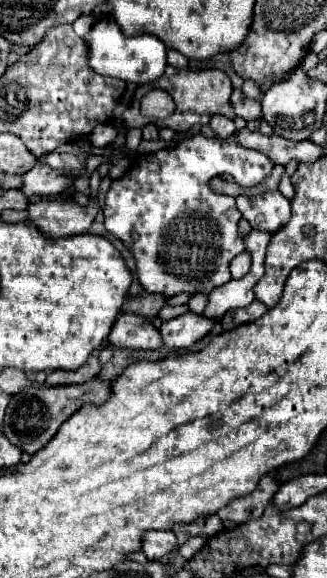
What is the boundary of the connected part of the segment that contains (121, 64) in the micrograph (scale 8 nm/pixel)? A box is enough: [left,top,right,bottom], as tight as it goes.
[82,17,166,85]

